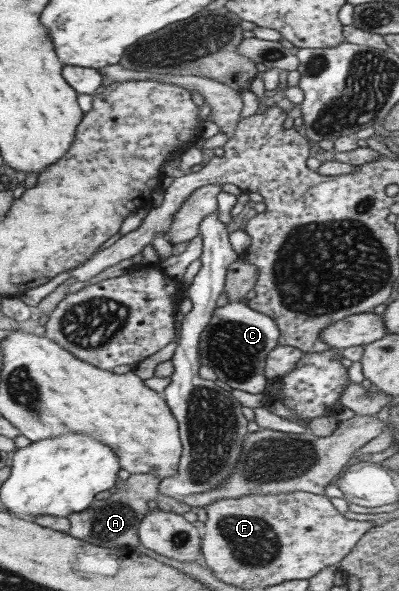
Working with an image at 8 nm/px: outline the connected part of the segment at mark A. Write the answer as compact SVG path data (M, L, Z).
M155 473L132 474L127 480L120 481L117 492L111 493L109 498L103 500L93 499L87 509L71 513L68 516L71 528L68 532L71 536L86 540L95 546L114 549L131 549L140 545L137 534L141 519L149 513L147 502L155 500L159 494L161 477Z

